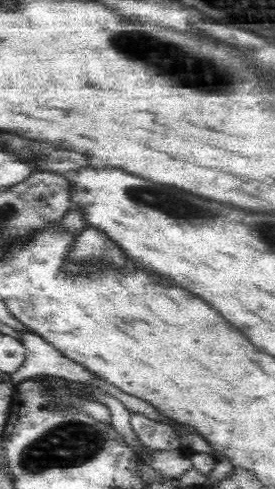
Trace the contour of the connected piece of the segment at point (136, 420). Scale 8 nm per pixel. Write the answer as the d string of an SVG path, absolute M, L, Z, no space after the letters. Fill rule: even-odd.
M142 414L130 415L131 428L139 443L157 451L179 448L178 435L170 425L150 420Z

